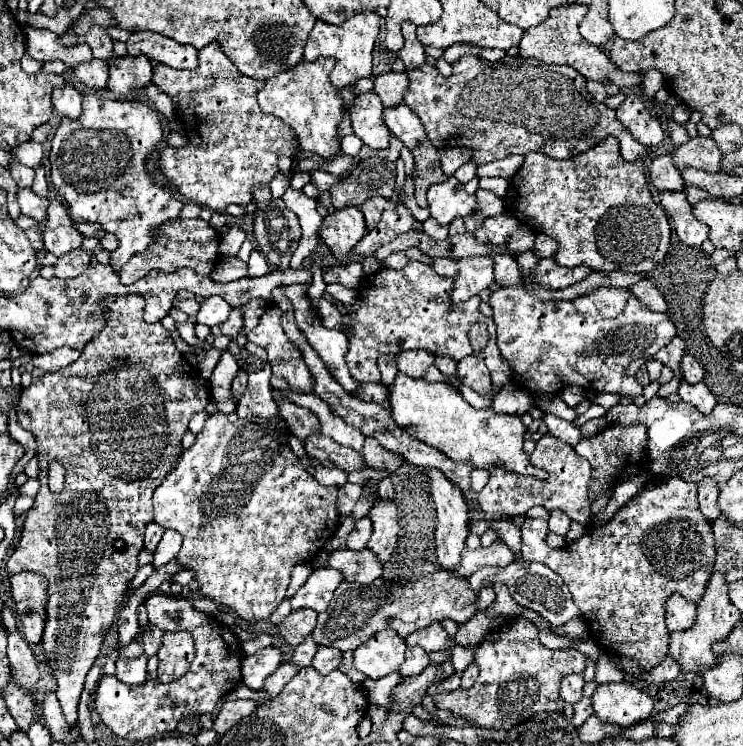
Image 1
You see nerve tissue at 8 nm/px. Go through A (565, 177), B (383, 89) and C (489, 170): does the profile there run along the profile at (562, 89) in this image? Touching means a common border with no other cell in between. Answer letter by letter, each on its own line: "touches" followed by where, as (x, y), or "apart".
A: touches (587, 150)
B: touches (407, 86)
C: touches (502, 158)

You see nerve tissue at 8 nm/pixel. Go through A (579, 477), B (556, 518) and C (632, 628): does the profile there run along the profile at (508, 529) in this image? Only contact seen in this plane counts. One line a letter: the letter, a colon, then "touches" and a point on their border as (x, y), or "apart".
A: touches (501, 517)
B: apart
C: touches (520, 543)

